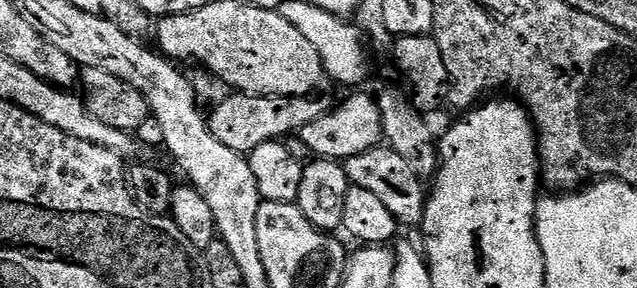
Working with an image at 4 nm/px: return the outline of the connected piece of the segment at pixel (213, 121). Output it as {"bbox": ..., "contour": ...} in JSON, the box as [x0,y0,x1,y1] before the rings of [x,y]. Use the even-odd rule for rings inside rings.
{"bbox":[207,92,330,154],"contour":[[[233,92],[217,109],[211,110],[207,118],[210,131],[218,143],[230,147],[235,153],[249,154],[262,143],[279,141],[299,134],[302,127],[314,123],[330,108],[320,95],[310,97],[255,97],[249,93]]]}

